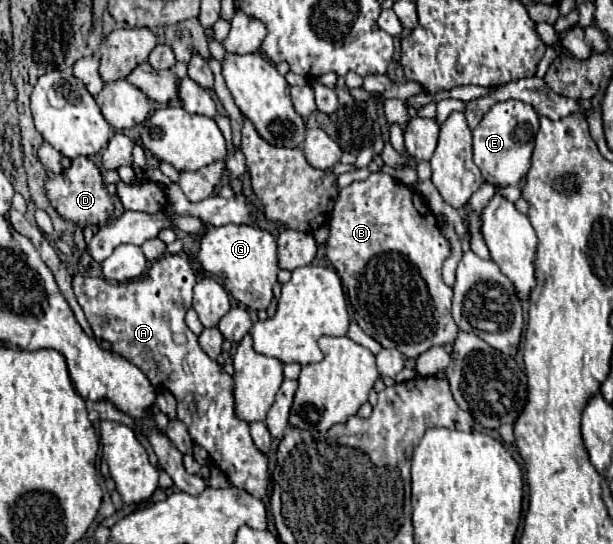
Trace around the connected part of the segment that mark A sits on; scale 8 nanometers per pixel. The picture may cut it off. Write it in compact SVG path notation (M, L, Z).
M164 253L160 259L156 259L150 265L150 269L140 279L134 279L134 281L110 283L106 279L80 275L80 273L72 277L76 299L92 331L94 331L94 321L96 321L100 327L100 339L108 341L112 349L116 353L122 353L122 357L126 357L128 361L134 361L134 365L138 365L138 369L142 369L146 377L150 377L156 389L168 389L176 397L178 419L186 425L192 441L210 453L212 463L228 475L234 487L246 489L248 493L262 499L268 487L268 459L264 453L260 453L254 447L250 431L248 431L248 423L236 419L234 415L232 377L214 359L210 359L202 351L202 347L198 345L198 335L194 335L184 323L186 311L192 307L194 283L196 283L196 275L188 259L180 255L170 255L170 253Z

